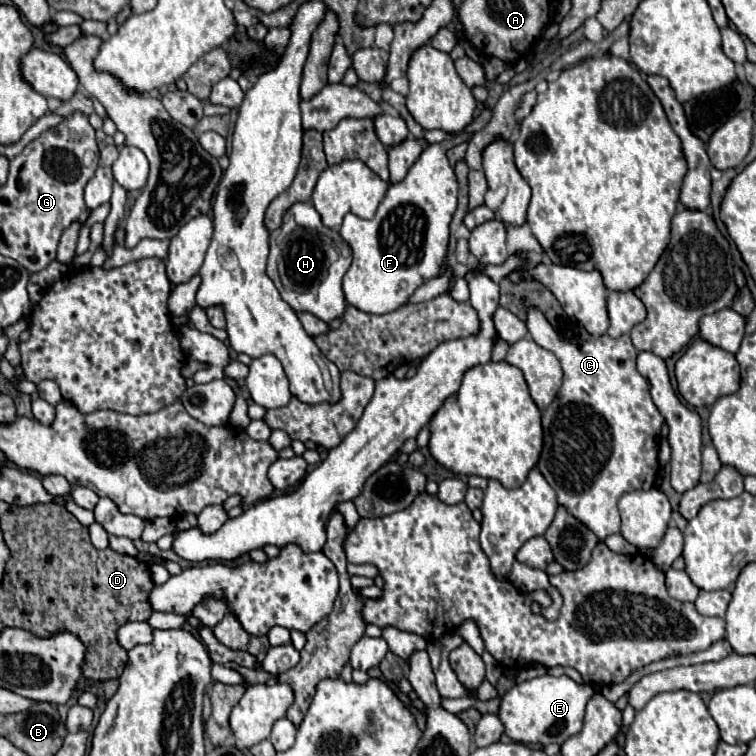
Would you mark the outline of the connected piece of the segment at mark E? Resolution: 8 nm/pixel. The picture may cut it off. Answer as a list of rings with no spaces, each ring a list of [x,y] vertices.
[[[536,677],[518,683],[500,697],[498,717],[504,725],[504,733],[518,743],[526,745],[562,745],[568,737],[582,729],[584,709],[588,699],[594,695],[590,685],[578,685],[570,677]]]

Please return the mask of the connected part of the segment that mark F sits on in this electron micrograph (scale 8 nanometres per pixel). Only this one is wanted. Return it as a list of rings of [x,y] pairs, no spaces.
[[[466,131],[448,141],[428,145],[408,175],[388,187],[372,219],[360,219],[352,213],[344,217],[340,235],[354,255],[344,275],[344,295],[350,305],[372,315],[392,313],[402,307],[420,285],[440,273],[458,197],[456,175],[446,159],[446,151],[470,137],[472,133]]]

